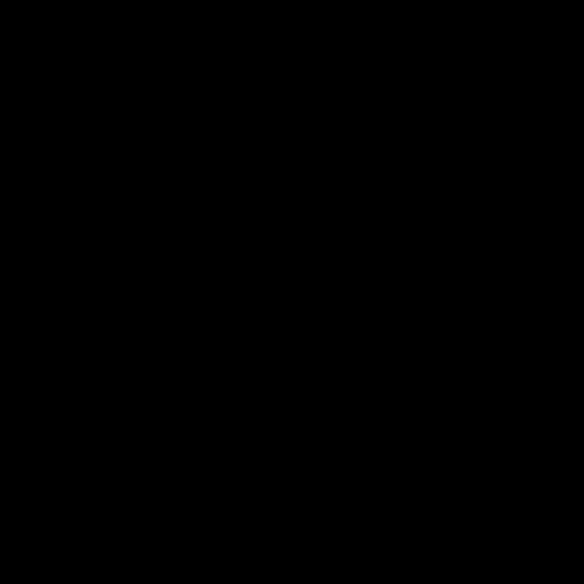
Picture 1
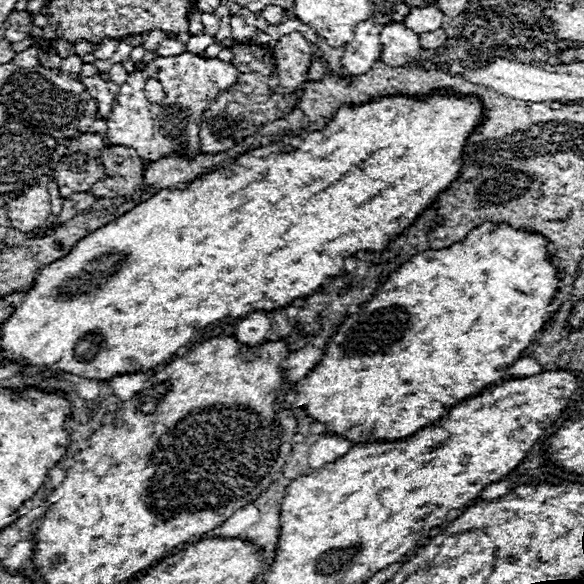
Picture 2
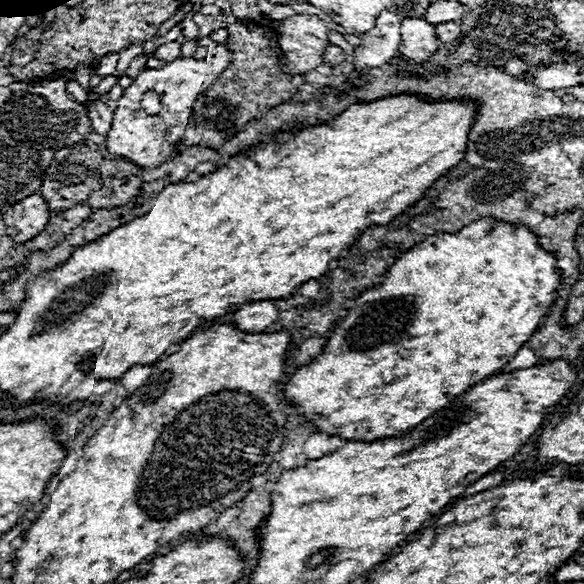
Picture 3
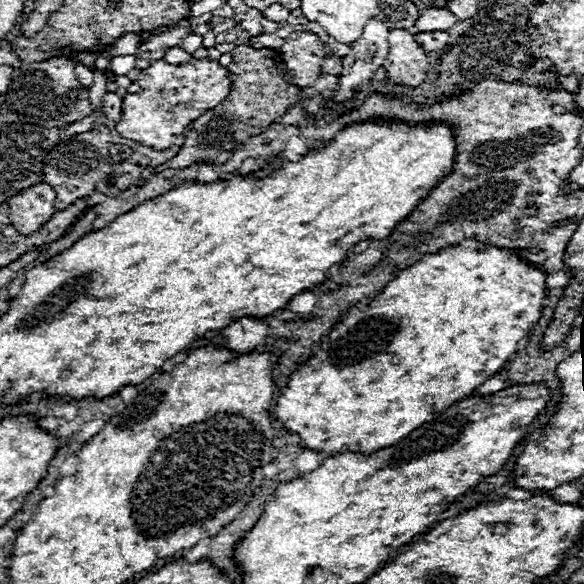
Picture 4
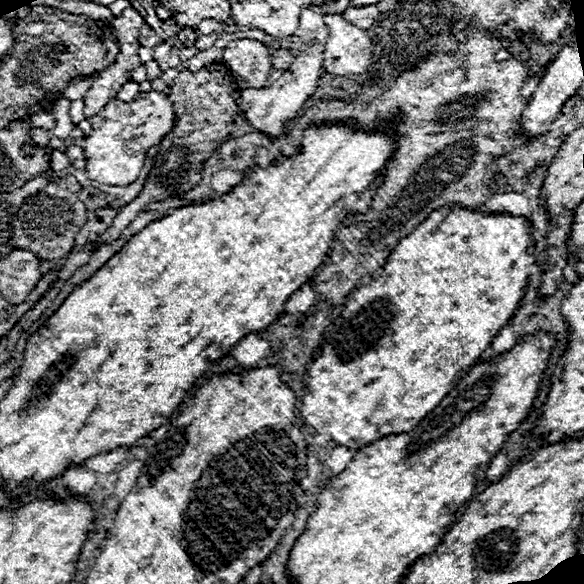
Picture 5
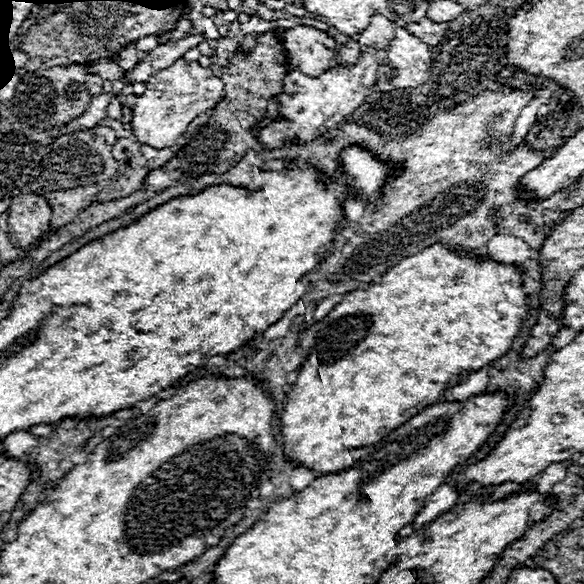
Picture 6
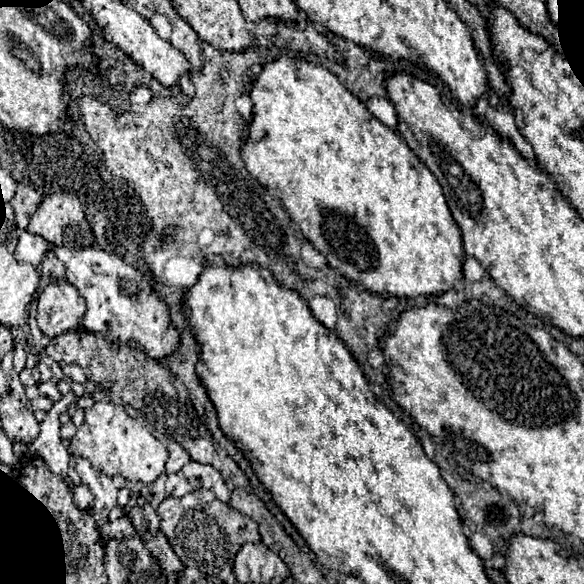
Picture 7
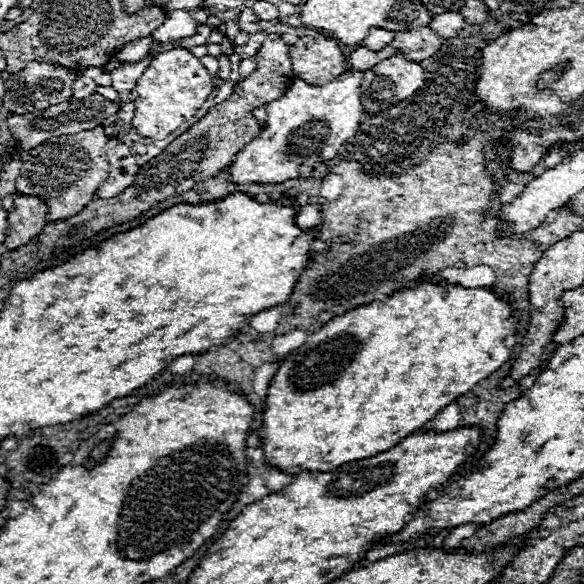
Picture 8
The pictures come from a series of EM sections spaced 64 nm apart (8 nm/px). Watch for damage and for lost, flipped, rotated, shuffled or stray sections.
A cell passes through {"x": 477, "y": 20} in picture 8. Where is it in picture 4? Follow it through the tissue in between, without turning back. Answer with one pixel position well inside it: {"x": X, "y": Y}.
{"x": 465, "y": 5}

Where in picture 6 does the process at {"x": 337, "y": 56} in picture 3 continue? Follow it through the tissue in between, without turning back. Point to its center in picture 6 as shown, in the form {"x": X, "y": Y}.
{"x": 347, "y": 53}

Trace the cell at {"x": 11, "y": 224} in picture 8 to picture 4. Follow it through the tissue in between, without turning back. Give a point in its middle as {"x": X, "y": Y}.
{"x": 29, "y": 209}

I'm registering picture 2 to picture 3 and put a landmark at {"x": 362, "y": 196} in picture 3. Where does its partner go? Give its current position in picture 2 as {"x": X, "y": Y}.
{"x": 353, "y": 216}

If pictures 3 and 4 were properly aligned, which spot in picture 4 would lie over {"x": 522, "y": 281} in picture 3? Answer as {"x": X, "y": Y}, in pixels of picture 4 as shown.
{"x": 516, "y": 292}

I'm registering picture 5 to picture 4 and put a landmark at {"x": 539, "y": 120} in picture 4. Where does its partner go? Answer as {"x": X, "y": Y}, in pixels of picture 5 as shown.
{"x": 490, "y": 65}

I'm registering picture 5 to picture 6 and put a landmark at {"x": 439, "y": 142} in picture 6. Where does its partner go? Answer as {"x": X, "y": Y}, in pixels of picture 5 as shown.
{"x": 404, "y": 119}

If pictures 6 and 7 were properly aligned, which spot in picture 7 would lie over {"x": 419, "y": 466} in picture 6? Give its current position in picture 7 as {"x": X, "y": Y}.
{"x": 454, "y": 133}

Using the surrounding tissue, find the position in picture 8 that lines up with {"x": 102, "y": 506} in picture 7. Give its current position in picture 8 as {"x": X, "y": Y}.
{"x": 111, "y": 71}

